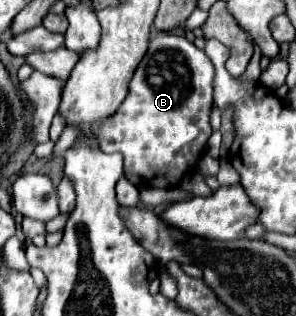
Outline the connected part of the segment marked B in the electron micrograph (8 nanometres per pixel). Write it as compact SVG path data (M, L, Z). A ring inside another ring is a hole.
M159 34L149 42L149 50L135 70L129 84L129 94L119 110L97 130L99 148L103 152L121 152L125 160L125 172L139 174L153 188L175 186L189 166L195 166L205 152L205 144L211 136L209 114L213 106L213 62L203 50L199 50L185 36Z

